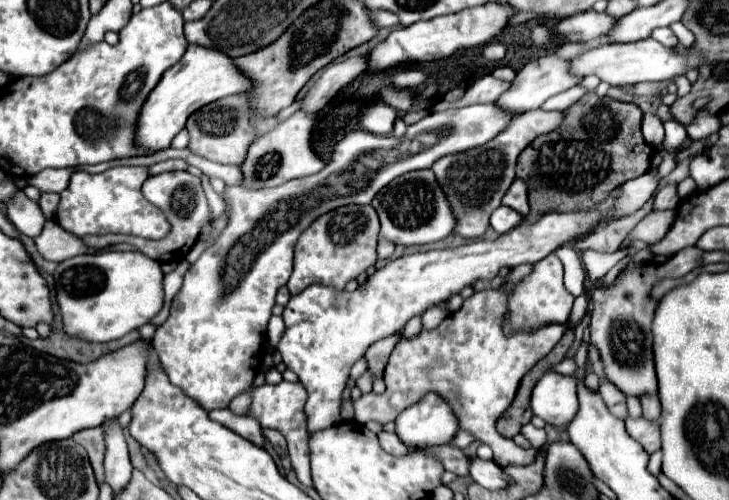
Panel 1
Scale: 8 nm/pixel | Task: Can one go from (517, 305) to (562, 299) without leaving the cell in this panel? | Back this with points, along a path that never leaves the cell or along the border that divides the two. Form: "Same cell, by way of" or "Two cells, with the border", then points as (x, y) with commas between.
Same cell, by way of (548, 297)

